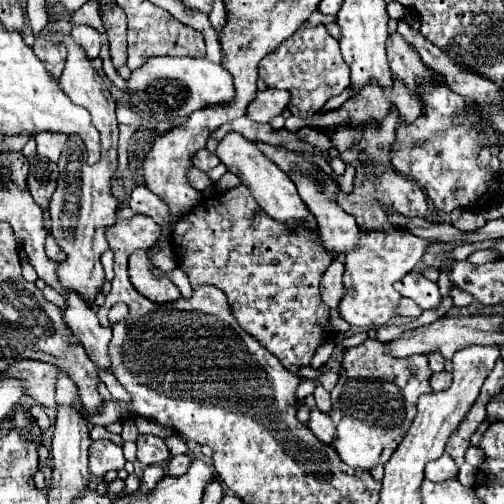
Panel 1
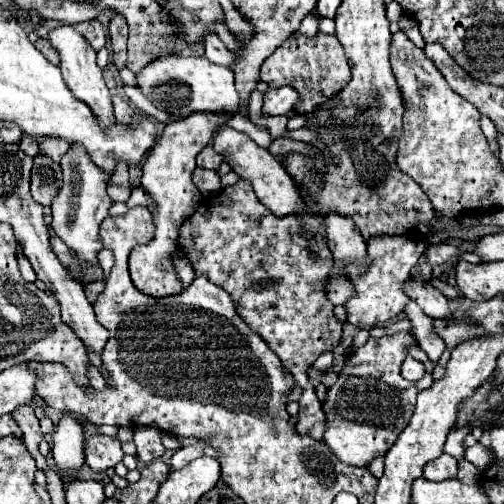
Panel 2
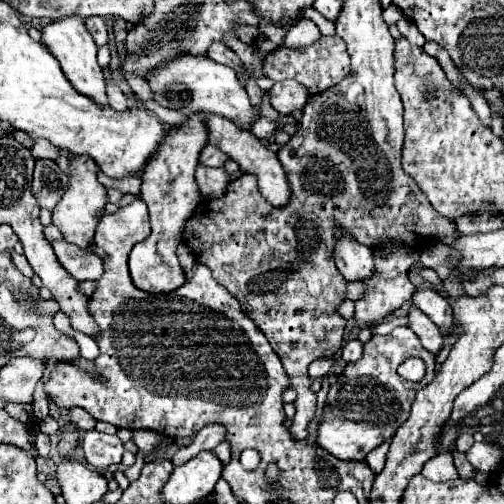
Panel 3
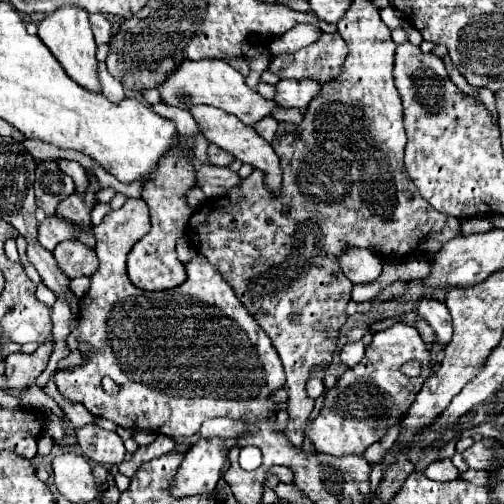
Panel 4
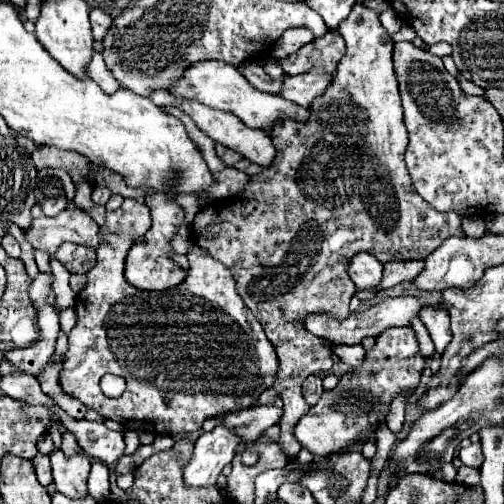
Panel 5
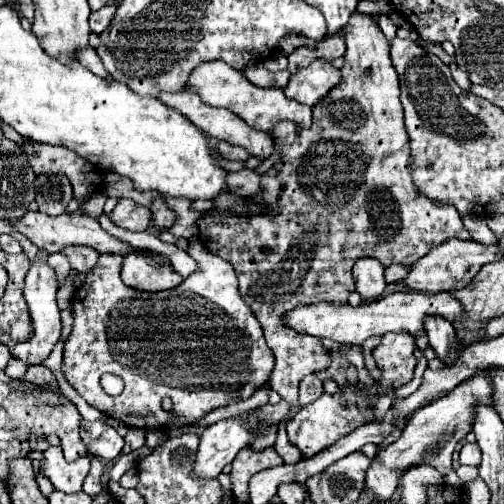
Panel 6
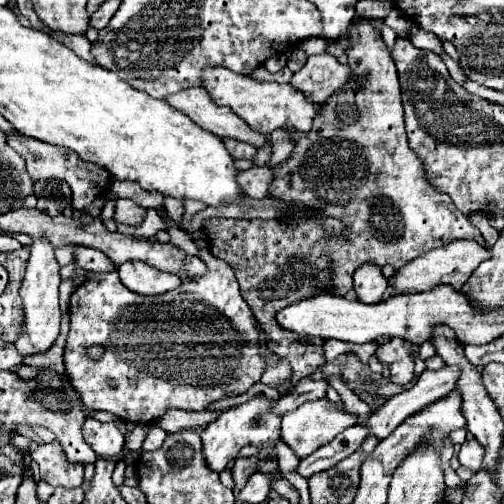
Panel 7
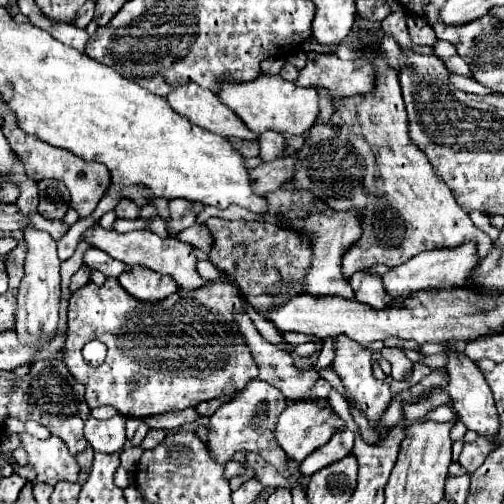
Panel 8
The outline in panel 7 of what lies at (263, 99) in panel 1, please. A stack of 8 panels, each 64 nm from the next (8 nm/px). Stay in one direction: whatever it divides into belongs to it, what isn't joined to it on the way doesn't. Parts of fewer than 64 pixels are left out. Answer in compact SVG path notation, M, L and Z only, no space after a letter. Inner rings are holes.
M320 54L308 58L302 70L294 74L292 86L300 88L302 92L308 92L308 96L312 96L316 104L322 104L344 86L358 88L360 80L354 76L348 64L338 62L330 54Z

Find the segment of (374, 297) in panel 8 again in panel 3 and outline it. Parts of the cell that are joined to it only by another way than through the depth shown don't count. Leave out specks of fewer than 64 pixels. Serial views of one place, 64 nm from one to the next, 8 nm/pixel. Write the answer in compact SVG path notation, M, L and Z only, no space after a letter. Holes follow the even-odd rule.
M340 236L336 244L334 262L348 282L366 280L376 272L372 250L364 248L362 244L356 244L354 240L348 240L348 236Z

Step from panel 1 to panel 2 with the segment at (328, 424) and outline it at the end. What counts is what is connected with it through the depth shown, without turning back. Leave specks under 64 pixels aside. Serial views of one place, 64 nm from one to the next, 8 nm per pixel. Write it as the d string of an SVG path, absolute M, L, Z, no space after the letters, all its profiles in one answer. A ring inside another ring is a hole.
M238 180L236 184L224 188L218 196L202 200L196 212L180 226L178 240L178 246L190 258L196 274L206 274L214 284L222 286L232 296L244 322L250 324L266 340L270 350L282 360L282 366L294 376L296 386L304 390L300 396L296 432L302 436L312 436L314 440L322 440L324 412L306 372L320 354L332 352L340 344L344 326L334 316L334 304L326 296L326 286L330 282L334 260L328 248L326 232L316 232L324 226L324 218L324 214L312 212L308 202L304 202L302 212L276 216L256 198L250 180Z

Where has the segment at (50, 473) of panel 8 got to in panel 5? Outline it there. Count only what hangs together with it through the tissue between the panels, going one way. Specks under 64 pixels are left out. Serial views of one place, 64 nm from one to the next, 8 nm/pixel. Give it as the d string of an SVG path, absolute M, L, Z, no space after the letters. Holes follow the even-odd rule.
M54 448L50 452L50 464L52 464L52 476L54 486L58 492L62 492L68 498L80 498L86 496L86 480L88 480L88 456L76 454L72 458L66 458L62 450Z

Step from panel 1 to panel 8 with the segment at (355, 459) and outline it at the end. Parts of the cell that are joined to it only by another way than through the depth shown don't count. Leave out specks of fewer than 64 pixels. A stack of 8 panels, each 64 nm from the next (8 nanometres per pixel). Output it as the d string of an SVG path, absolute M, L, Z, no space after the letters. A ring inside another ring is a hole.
M382 348L382 356L388 356L388 362L392 366L392 378L396 380L402 380L406 372L412 370L412 360L408 360L404 350L400 348ZM294 402L280 414L274 438L288 458L302 462L332 438L332 412L320 412L316 404Z

